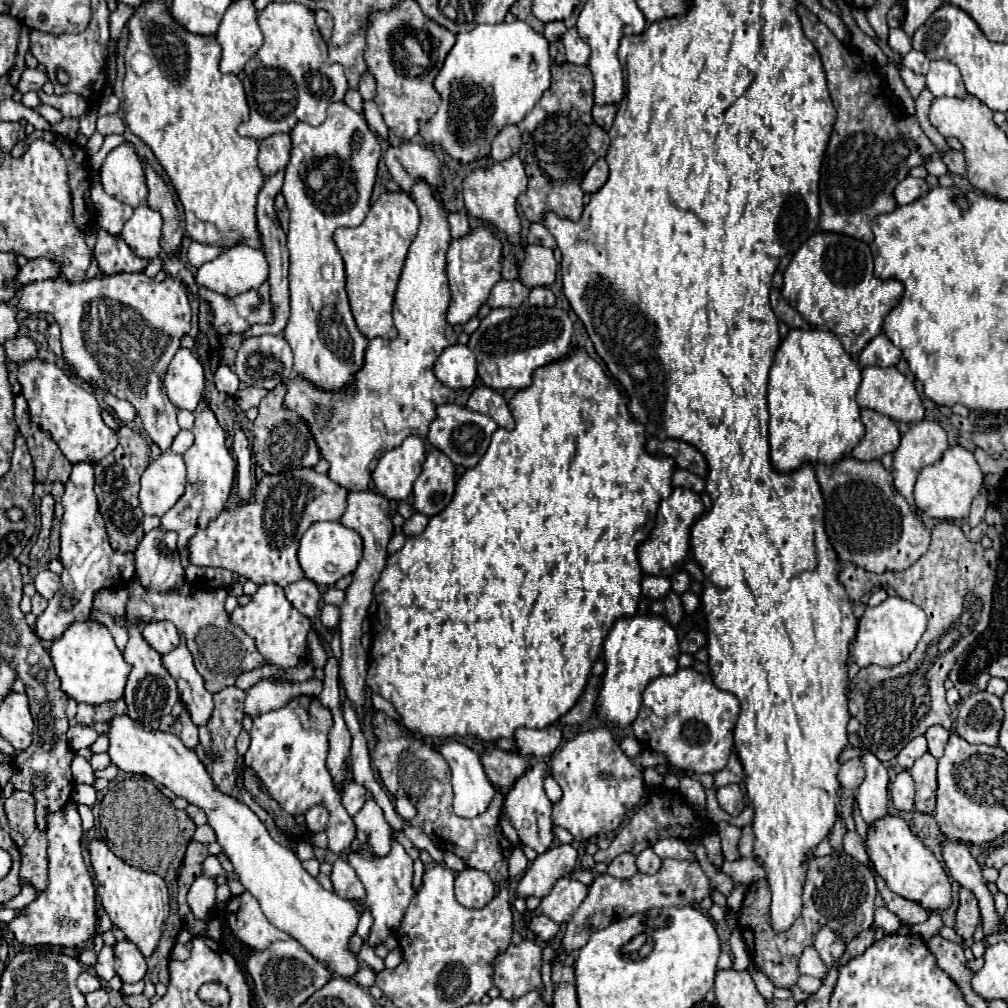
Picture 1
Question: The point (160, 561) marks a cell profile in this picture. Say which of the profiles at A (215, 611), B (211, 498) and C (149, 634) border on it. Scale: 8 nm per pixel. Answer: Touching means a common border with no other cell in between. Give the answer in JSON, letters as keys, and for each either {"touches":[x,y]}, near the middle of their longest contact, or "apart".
{"A":{"touches":[149,589]},"B":{"touches":[177,537]},"C":"apart"}

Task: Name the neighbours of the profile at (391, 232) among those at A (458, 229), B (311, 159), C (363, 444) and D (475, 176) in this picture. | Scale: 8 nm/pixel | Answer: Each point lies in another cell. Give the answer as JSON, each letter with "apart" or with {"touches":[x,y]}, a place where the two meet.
{"A":"apart","B":{"touches":[344,271]},"C":{"touches":[408,249]},"D":"apart"}

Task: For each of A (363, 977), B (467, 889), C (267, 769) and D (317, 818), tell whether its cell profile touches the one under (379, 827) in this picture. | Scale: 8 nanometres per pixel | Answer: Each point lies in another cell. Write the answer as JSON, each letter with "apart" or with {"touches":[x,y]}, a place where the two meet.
{"A":"apart","B":"apart","C":{"touches":[356,833]},"D":"apart"}

